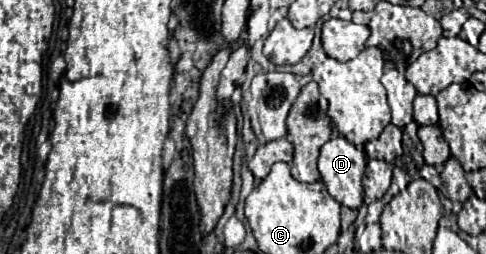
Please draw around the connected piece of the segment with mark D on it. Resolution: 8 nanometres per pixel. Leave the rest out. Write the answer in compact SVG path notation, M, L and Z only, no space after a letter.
M337 136L323 144L319 172L329 194L343 206L357 210L363 204L361 178L367 160L347 138Z

